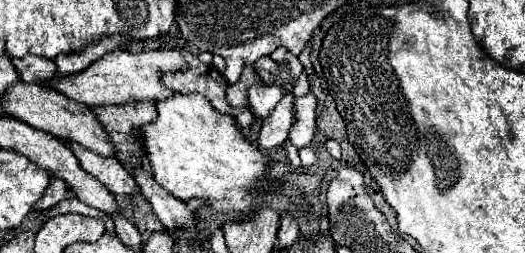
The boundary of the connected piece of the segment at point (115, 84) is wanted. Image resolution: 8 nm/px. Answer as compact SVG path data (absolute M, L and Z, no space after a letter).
M110 52L92 62L84 72L70 74L70 76L54 76L48 84L50 88L56 88L70 100L76 100L86 106L106 106L106 104L124 104L128 100L164 100L164 96L172 96L170 90L162 88L160 84L160 72L172 72L172 68L184 68L184 60L180 60L180 52Z

